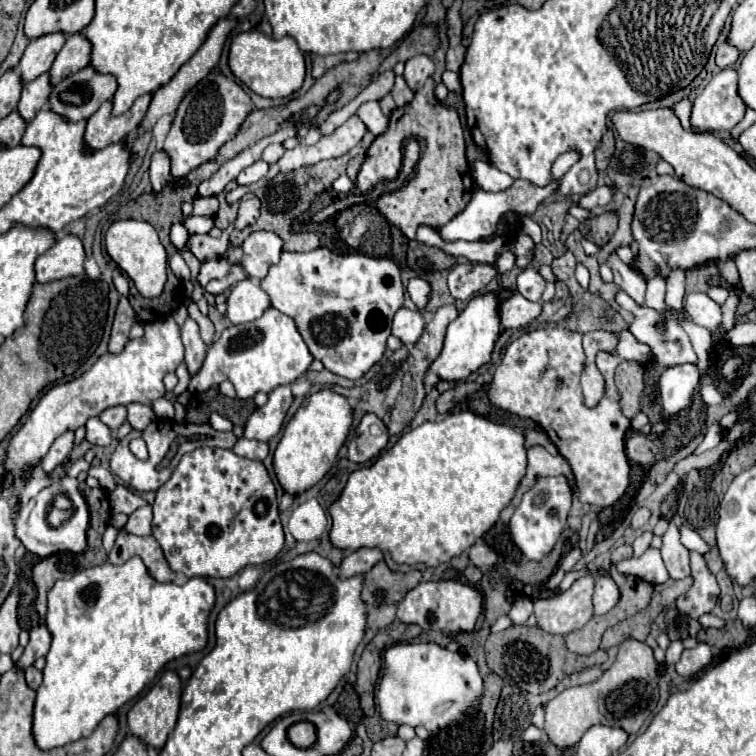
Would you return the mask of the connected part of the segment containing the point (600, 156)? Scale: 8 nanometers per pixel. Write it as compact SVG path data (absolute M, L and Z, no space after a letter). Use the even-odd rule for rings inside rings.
M606 133L604 141L596 149L596 169L598 171L604 171L608 167L608 159L610 159L612 151L614 151L614 137L612 137L612 133Z

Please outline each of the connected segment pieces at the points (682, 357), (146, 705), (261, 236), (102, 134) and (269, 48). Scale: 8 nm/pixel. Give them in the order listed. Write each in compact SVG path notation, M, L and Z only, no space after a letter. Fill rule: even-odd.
M618 293L618 295L616 295L616 301L618 301L618 305L622 305L626 311L632 311L634 323L630 325L630 331L632 331L632 335L634 335L638 341L644 341L644 343L652 349L652 353L654 353L658 365L670 367L670 365L678 365L678 363L696 363L696 353L694 353L694 349L692 349L692 345L690 345L690 339L688 339L686 331L682 329L680 319L678 319L670 309L666 309L666 311L656 311L656 309L652 309L652 307L648 307L648 305L638 305L638 303L636 303L632 297L628 297L626 293Z
M172 669L164 671L156 681L156 685L152 685L150 691L142 699L138 699L138 703L134 703L132 709L128 711L130 733L140 737L144 743L160 749L176 725L178 709L180 709L180 693L182 693L182 679L178 677L178 673Z
M254 231L246 237L246 241L242 245L244 257L240 263L246 267L246 271L252 279L262 279L262 277L266 277L268 269L272 265L276 265L276 261L280 261L282 247L284 247L284 241L280 241L280 237L276 237L276 233Z
M142 95L136 99L132 109L128 109L128 113L124 113L120 117L110 115L110 109L112 109L110 101L100 105L100 109L86 121L84 147L88 151L96 151L96 149L104 149L112 143L118 143L122 137L126 137L128 133L132 133L138 127L138 123L142 121L142 117L148 109L148 103L150 103L150 95Z
M258 31L238 33L232 39L228 51L228 67L232 69L234 77L242 81L248 89L252 89L260 97L270 97L270 99L288 97L294 91L298 91L302 87L306 73L304 55L292 37L272 39Z

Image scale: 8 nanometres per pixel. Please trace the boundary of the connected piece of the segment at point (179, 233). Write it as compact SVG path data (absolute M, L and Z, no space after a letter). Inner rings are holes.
M180 221L180 223L176 223L172 229L170 229L170 241L176 245L176 249L178 251L182 251L182 249L186 249L186 243L188 243L188 229L184 227L184 223Z

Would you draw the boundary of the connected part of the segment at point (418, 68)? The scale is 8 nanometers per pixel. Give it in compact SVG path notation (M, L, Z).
M416 55L406 61L404 79L412 91L418 91L432 73L434 73L434 63L428 55Z

